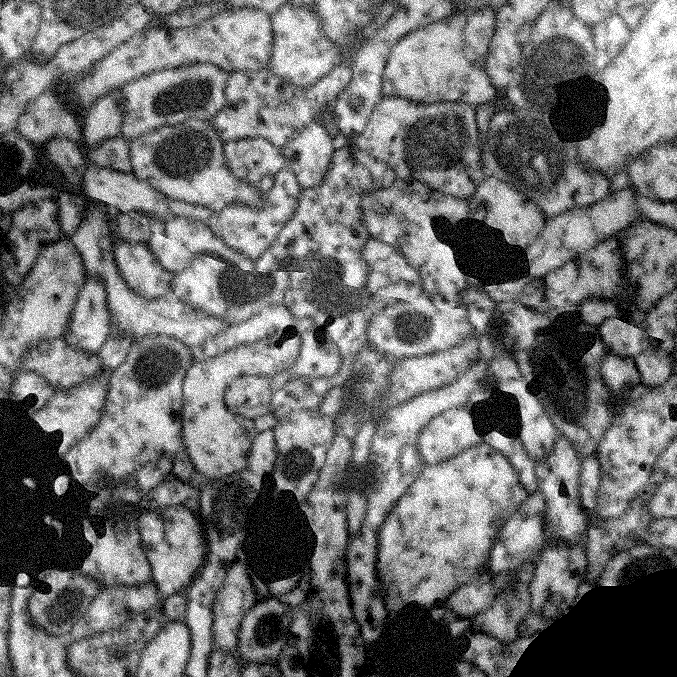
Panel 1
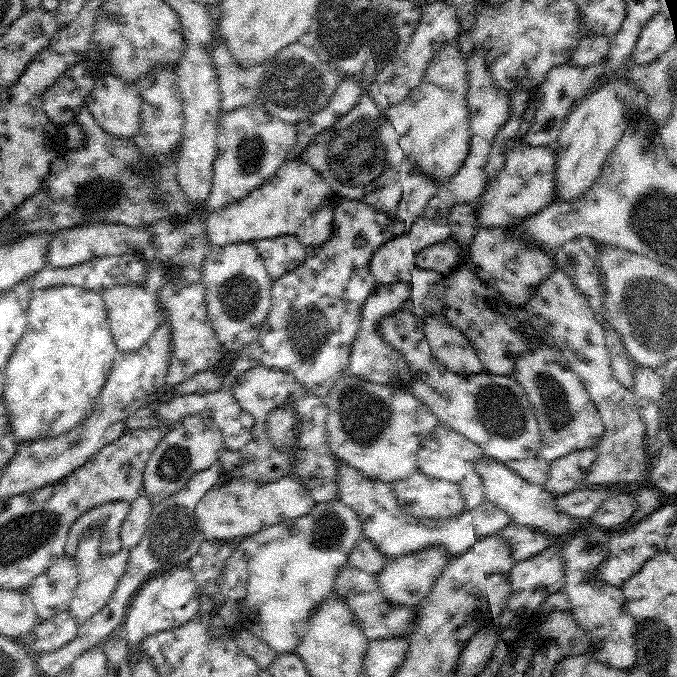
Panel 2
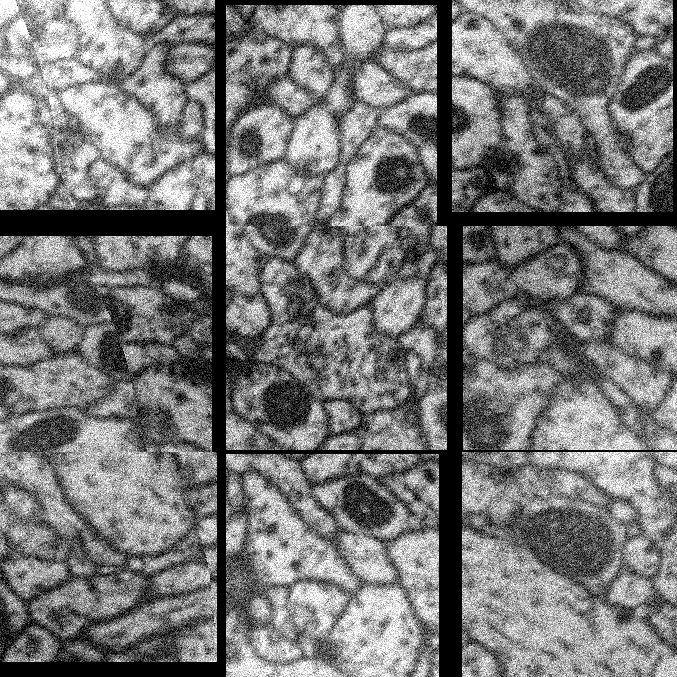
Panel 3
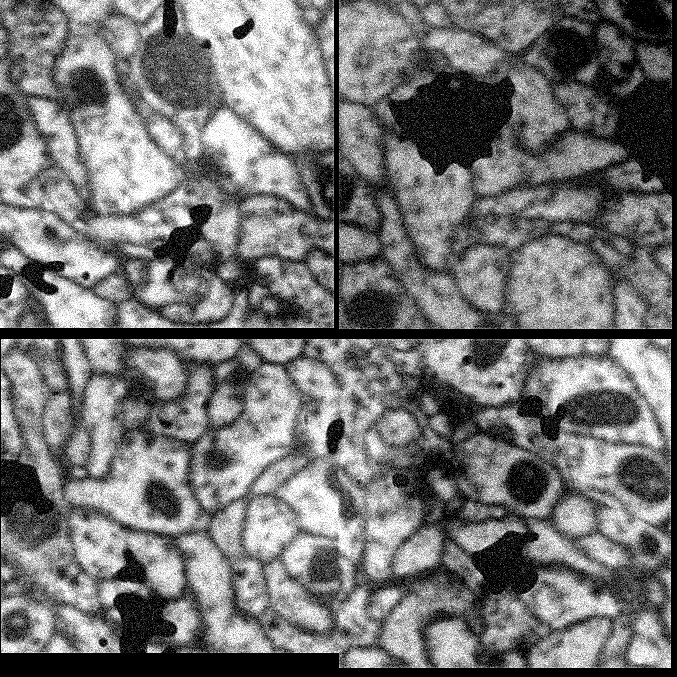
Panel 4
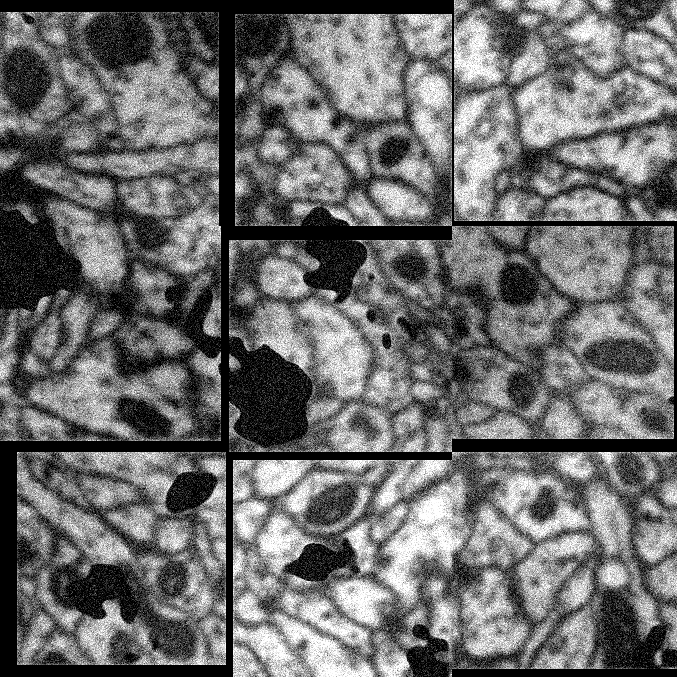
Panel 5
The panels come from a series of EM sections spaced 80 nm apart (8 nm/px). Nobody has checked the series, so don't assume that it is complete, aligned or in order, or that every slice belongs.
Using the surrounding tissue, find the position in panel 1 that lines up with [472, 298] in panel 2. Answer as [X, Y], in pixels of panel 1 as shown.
[282, 112]

